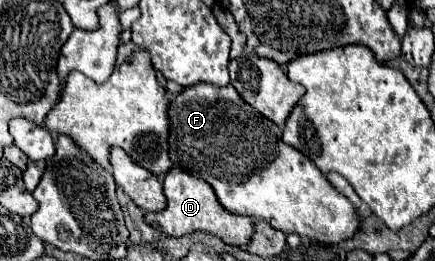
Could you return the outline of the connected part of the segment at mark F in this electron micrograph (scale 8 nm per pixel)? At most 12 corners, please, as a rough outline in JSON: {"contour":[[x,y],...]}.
{"contour":[[238,91],[168,107],[170,161],[220,205],[334,245],[358,213]]}

